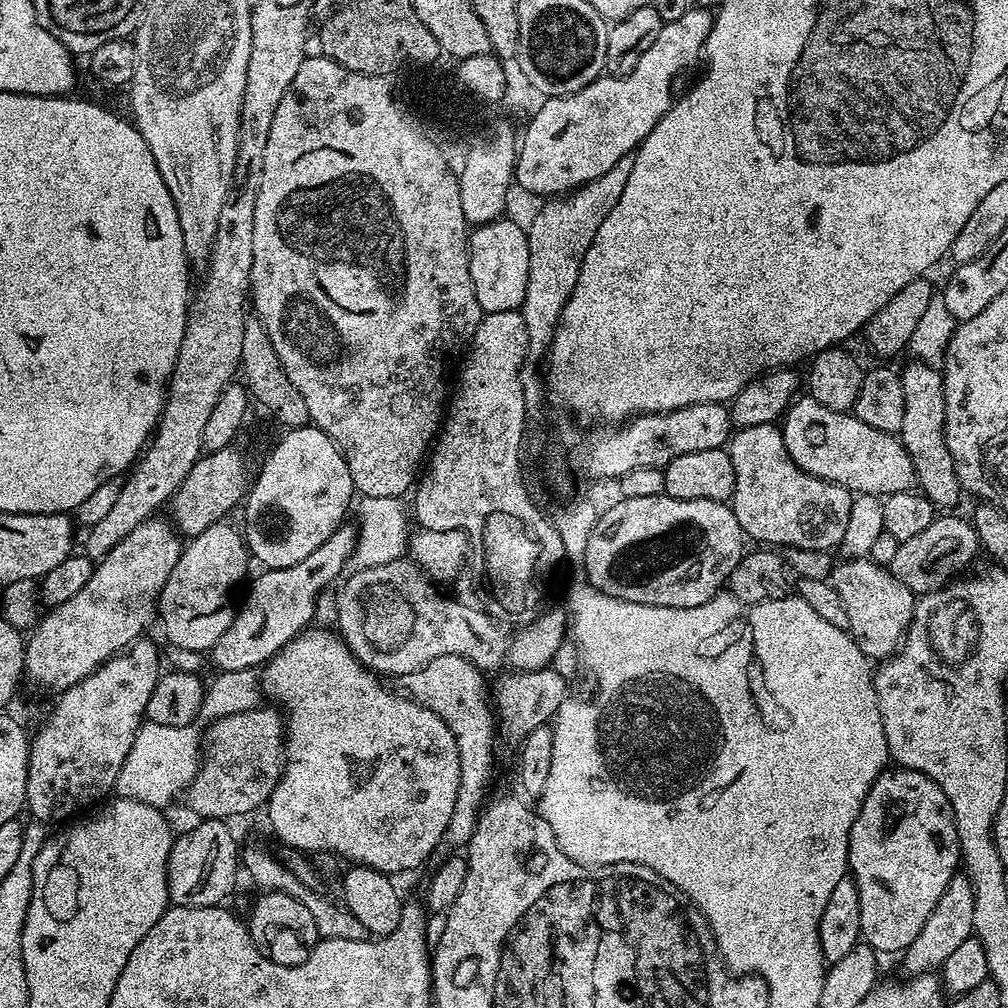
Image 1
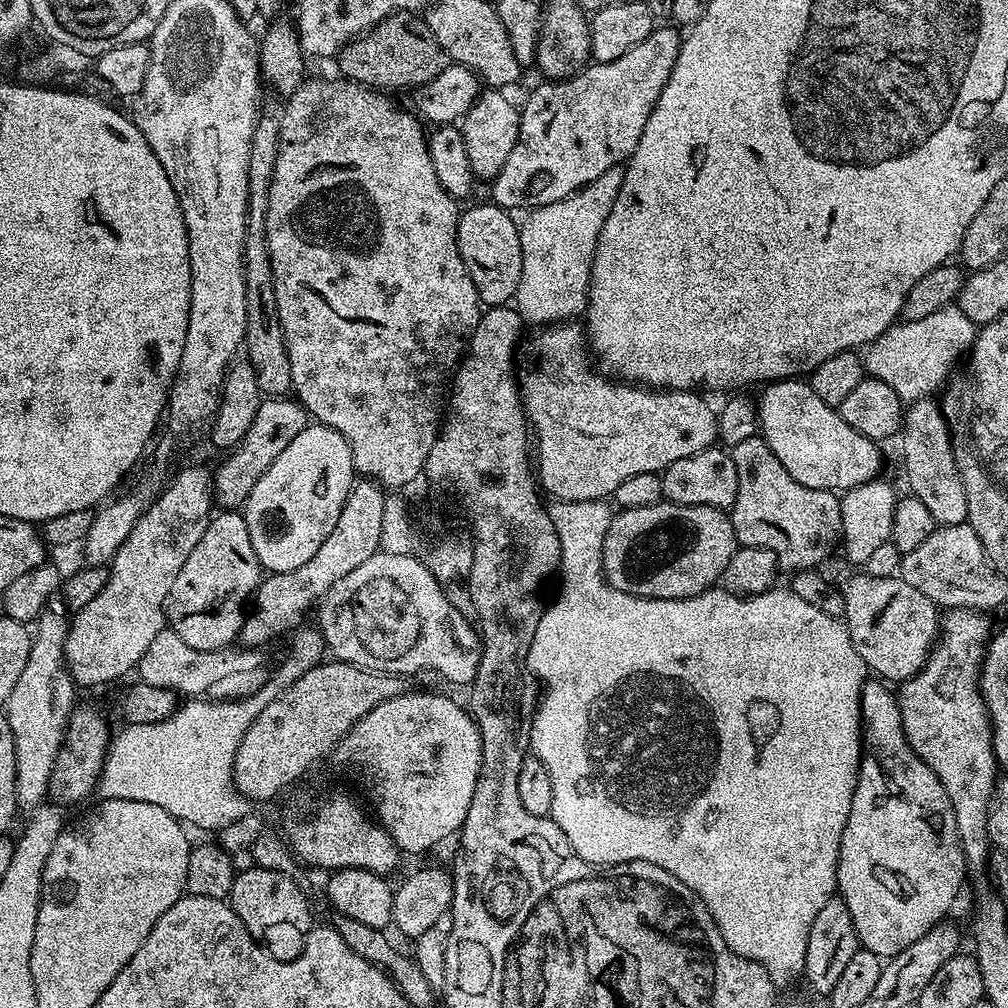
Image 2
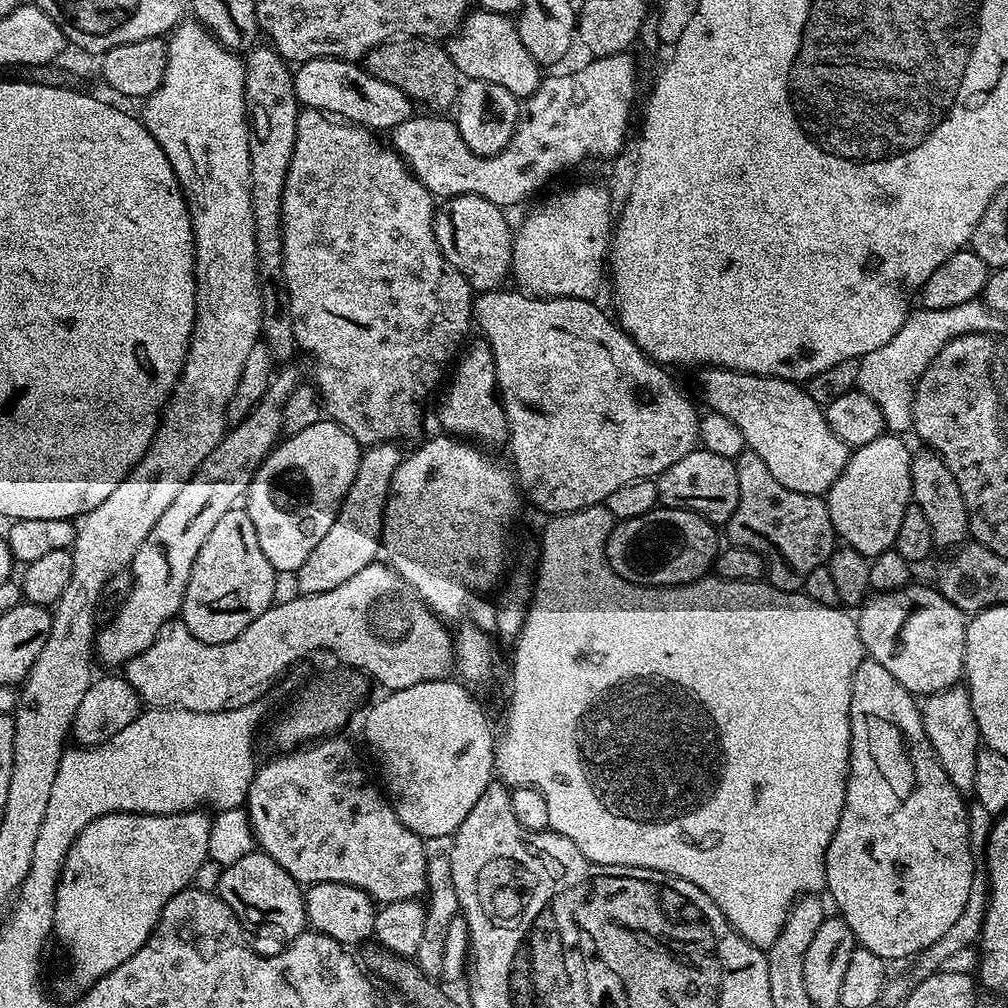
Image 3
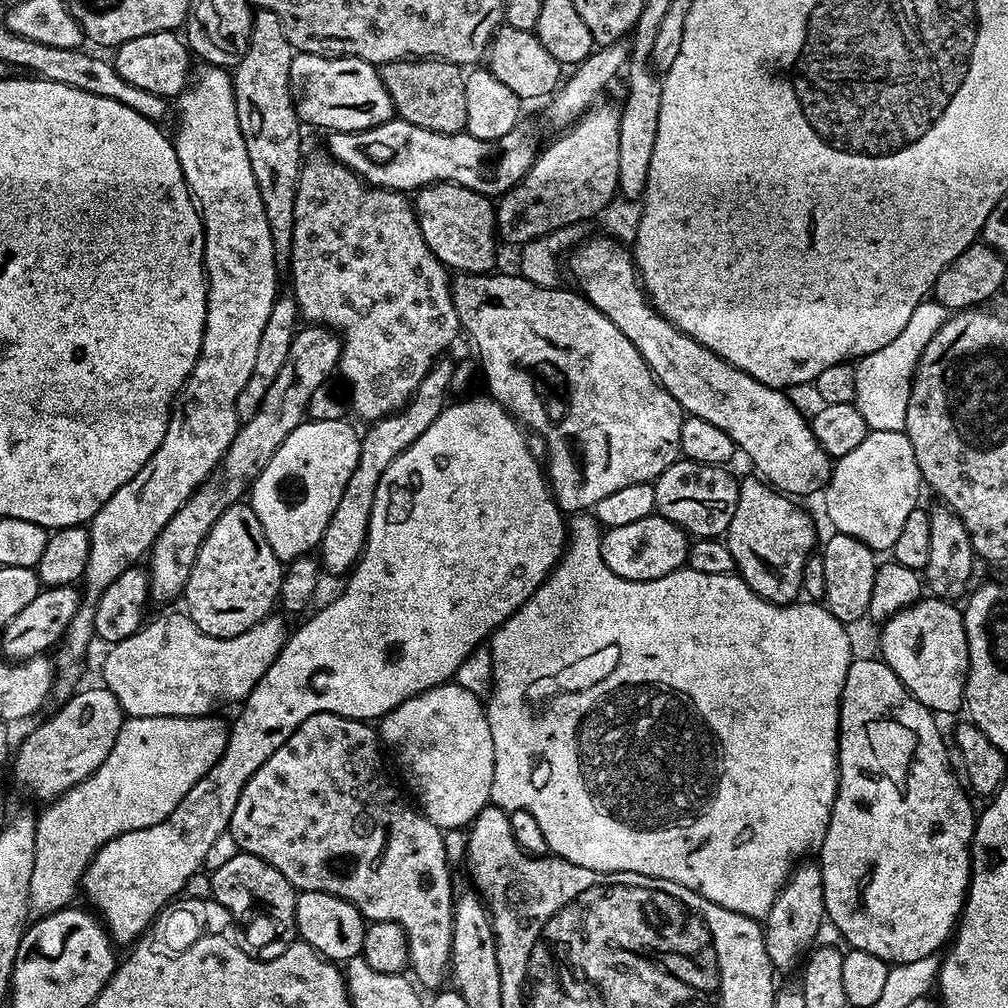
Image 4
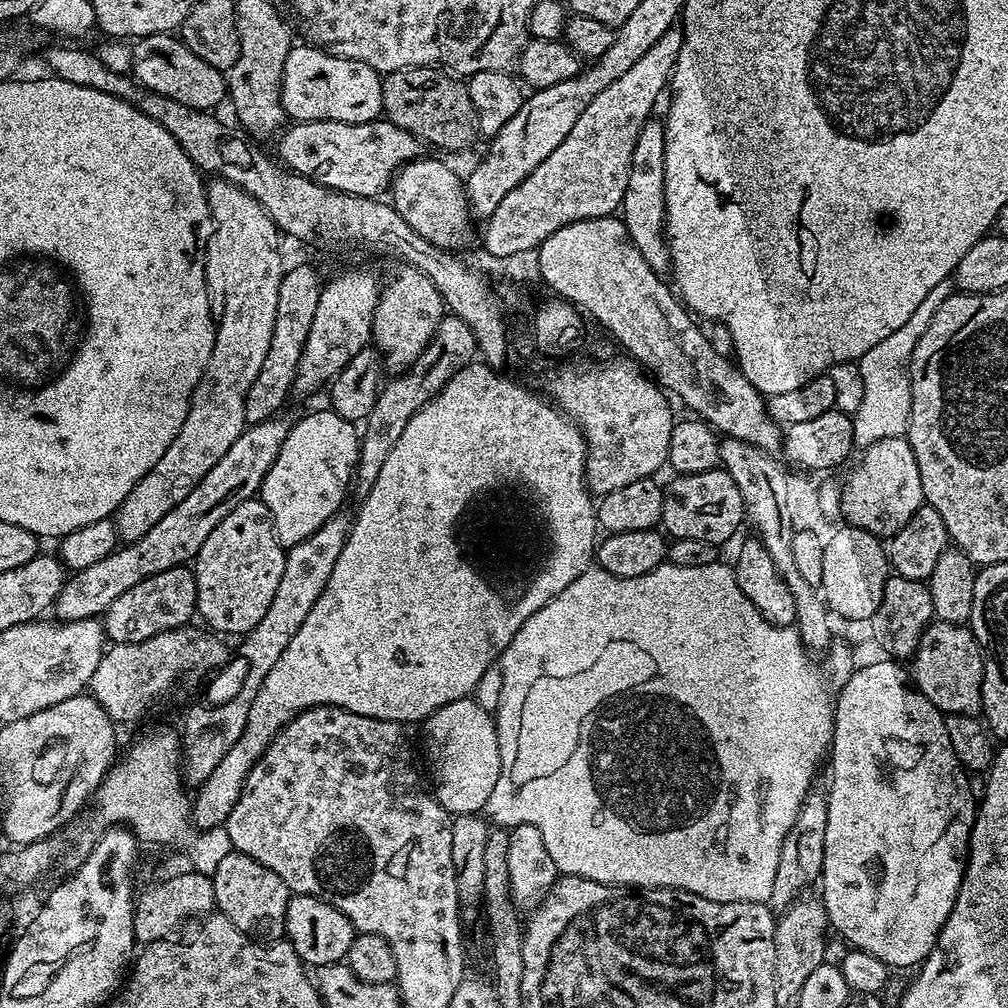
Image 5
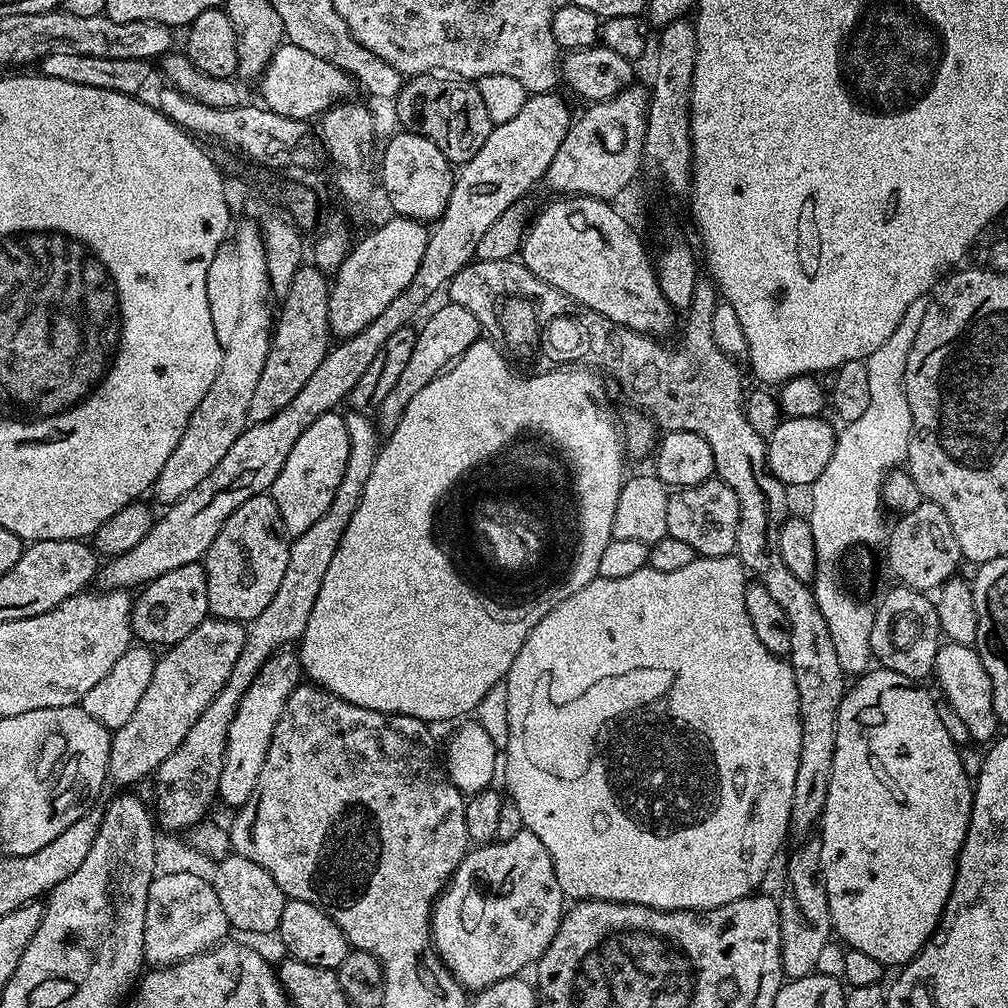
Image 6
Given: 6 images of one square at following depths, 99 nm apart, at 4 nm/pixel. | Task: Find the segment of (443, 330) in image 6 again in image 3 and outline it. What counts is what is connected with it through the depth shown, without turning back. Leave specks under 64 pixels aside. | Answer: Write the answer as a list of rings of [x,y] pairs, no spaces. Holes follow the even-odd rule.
[[[389,442],[373,444],[363,449],[358,474],[354,474],[354,482],[350,482],[350,490],[342,502],[340,513],[336,515],[334,526],[330,526],[330,530],[326,530],[322,537],[322,542],[310,550],[310,558],[302,562],[298,573],[301,593],[334,590],[334,586],[342,586],[342,582],[354,578],[354,574],[361,570],[366,570],[366,566],[377,563],[382,552],[384,507],[390,494],[390,482],[402,459],[400,448],[399,443]]]

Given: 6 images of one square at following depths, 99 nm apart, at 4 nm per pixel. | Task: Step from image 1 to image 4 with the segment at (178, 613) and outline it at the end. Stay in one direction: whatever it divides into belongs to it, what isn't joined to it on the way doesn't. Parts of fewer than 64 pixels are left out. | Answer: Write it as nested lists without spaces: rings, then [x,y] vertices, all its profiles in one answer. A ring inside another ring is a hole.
[[[237,502],[231,504],[208,531],[208,537],[202,542],[194,558],[194,566],[188,575],[182,600],[188,603],[188,617],[196,623],[198,630],[214,638],[234,638],[250,630],[250,626],[265,620],[277,607],[280,584],[283,580],[282,562],[276,557],[274,550],[270,550],[270,542],[266,542],[262,522],[258,522],[258,514],[254,514],[251,503]]]

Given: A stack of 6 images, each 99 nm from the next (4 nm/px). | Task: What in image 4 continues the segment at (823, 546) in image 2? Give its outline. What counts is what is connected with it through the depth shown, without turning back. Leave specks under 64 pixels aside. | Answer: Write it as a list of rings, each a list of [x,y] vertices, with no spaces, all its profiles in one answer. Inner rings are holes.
[[[759,475],[740,480],[738,506],[726,533],[726,543],[736,563],[735,571],[763,600],[772,604],[795,604],[804,587],[804,567],[814,555],[816,524],[793,497],[776,491]]]

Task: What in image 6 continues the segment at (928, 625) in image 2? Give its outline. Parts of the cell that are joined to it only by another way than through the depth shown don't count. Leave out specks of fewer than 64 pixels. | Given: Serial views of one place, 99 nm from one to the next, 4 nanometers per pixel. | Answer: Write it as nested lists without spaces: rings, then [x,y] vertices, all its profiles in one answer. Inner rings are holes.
[[[951,642],[941,643],[940,649],[936,651],[936,667],[934,669],[934,680],[940,683],[944,691],[947,707],[962,718],[969,737],[975,740],[988,740],[992,742],[997,739],[998,721],[994,702],[992,701],[992,683],[982,666],[979,654],[971,644],[954,644]]]

